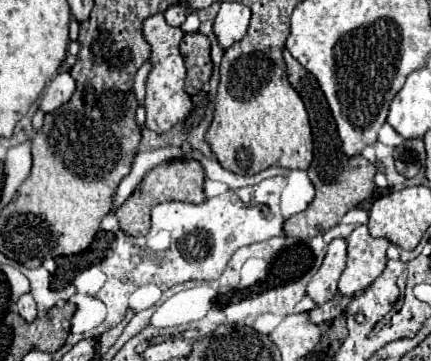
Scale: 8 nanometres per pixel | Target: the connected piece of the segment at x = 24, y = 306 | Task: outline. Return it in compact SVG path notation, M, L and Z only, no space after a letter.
M30 293L22 295L22 297L18 299L18 303L16 303L16 311L18 311L28 323L32 323L32 321L36 319L36 303L34 303L34 297L32 297Z

